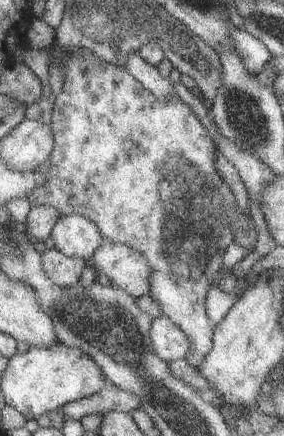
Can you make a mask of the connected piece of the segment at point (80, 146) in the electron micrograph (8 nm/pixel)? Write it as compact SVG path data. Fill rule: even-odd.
M79 48L78 50L71 50L71 54L71 61L66 70L65 83L62 91L57 95L57 100L52 110L51 123L49 124L53 132L53 149L47 162L41 164L36 170L44 177L47 176L47 184L31 191L27 198L32 207L34 205L50 205L58 209L59 213L64 216L80 214L91 220L99 228L106 241L126 245L138 251L143 257L146 257L147 263L151 268L150 295L159 304L163 316L178 325L187 336L189 353L184 359L191 367L199 369L213 347L214 325L210 322L205 309L207 292L212 288L214 278L217 277L217 280L220 278L219 272L222 270L221 253L233 242L231 225L238 214L238 204L234 199L234 192L231 191L226 180L221 179L214 170L215 144L211 142L210 136L198 120L198 116L194 114L192 109L182 99L174 98L169 101L159 101L125 67L102 61L90 49Z

